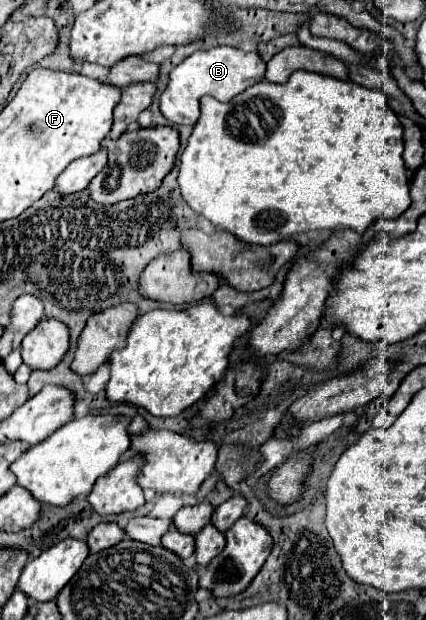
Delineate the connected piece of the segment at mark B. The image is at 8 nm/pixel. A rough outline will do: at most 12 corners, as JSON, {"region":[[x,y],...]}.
{"region":[[212,47],[186,57],[160,113],[194,125],[200,97],[222,103],[264,79],[260,55]]}

